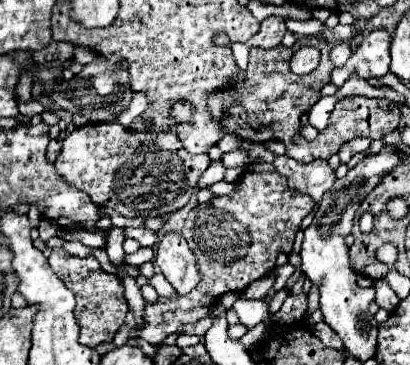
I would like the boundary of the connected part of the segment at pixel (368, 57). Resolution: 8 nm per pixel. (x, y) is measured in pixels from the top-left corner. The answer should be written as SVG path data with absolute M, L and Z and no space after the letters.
M372 30L352 52L344 66L336 66L330 84L340 88L352 74L368 80L388 74L390 68L390 36L386 30Z

